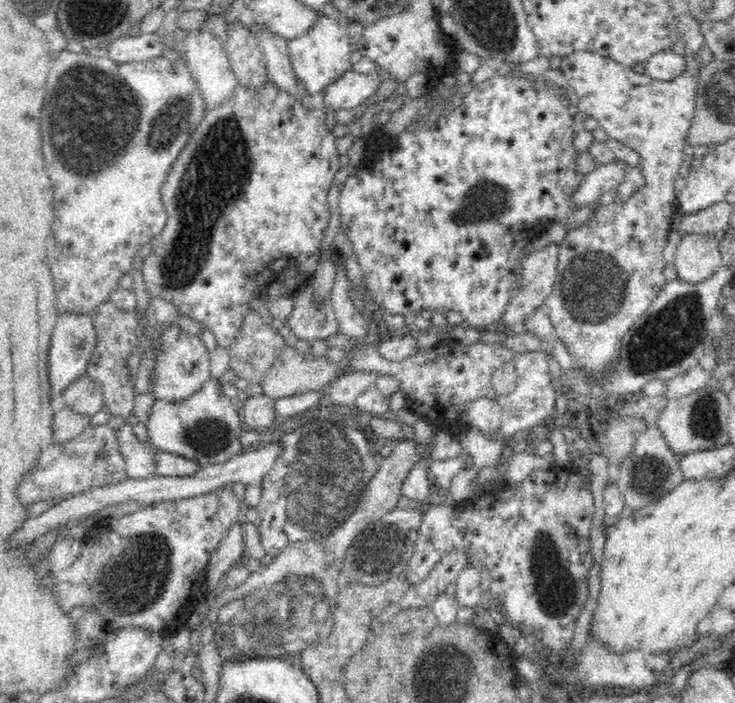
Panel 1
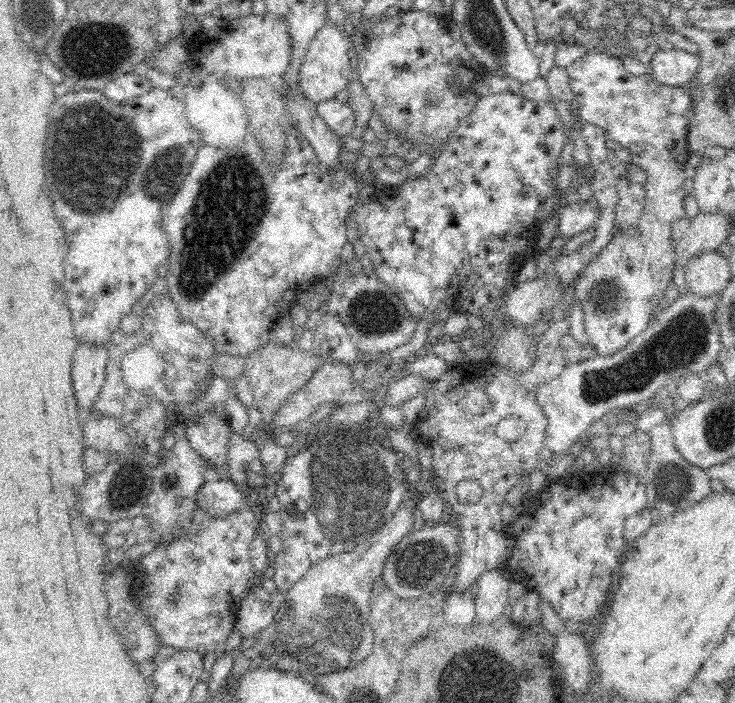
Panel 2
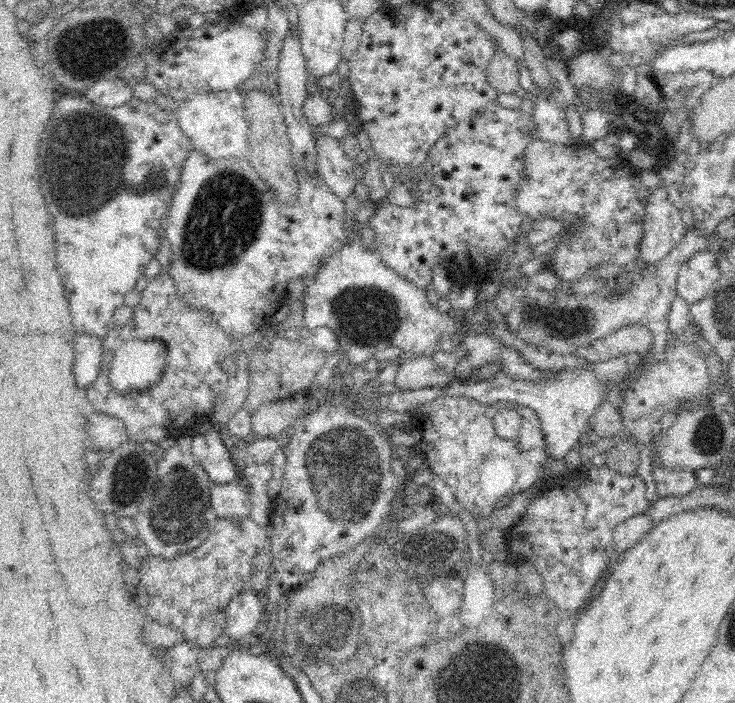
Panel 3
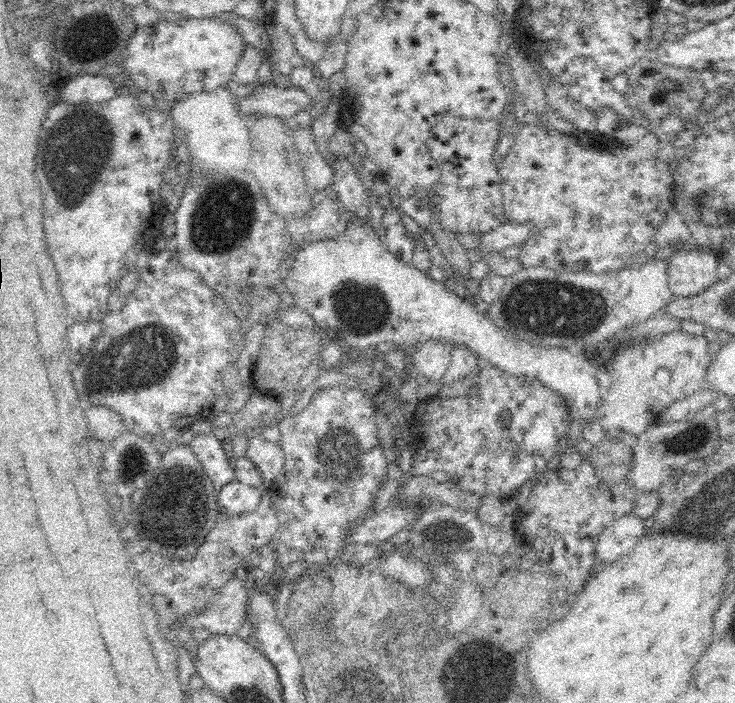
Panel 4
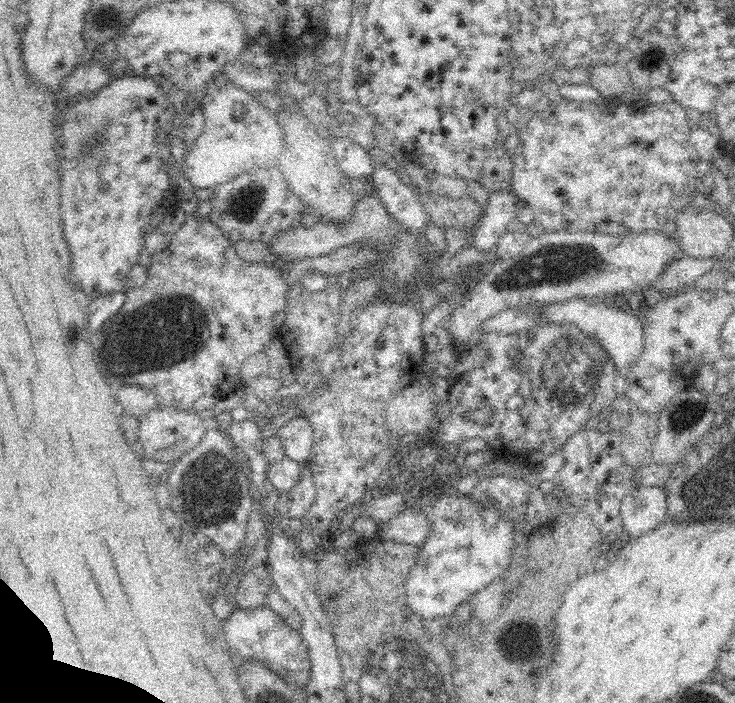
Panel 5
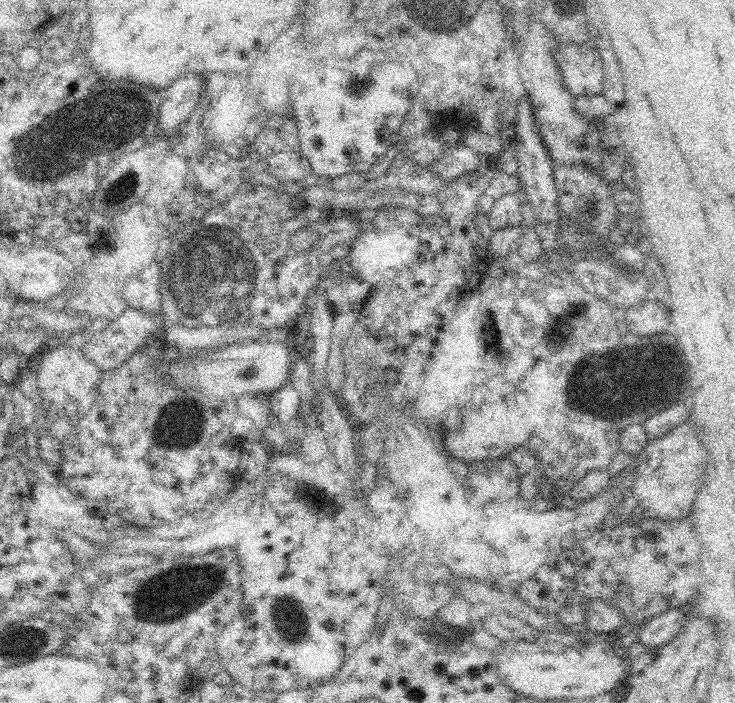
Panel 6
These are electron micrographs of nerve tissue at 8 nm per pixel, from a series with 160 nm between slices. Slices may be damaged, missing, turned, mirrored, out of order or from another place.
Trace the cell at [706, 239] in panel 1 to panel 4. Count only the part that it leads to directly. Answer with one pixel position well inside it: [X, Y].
[690, 272]

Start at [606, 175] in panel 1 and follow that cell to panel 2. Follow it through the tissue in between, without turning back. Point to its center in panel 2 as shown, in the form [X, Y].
[579, 217]

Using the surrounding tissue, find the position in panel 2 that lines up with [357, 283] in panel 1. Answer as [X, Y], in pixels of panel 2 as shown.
[375, 308]

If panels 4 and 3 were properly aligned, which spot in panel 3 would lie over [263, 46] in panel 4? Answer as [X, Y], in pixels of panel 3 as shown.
[259, 54]

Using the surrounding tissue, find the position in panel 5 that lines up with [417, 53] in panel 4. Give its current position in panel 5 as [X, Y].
[439, 21]

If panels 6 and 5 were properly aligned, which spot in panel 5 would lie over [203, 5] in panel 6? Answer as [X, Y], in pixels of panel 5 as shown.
[625, 627]

